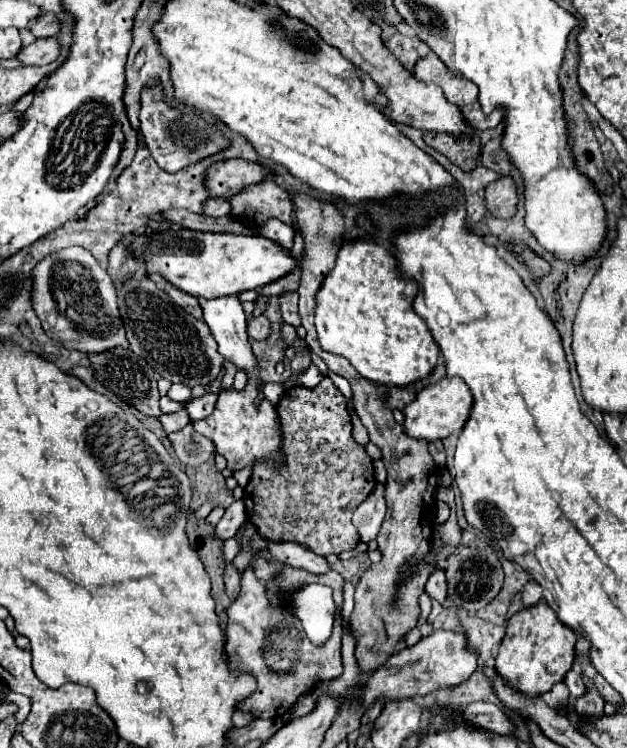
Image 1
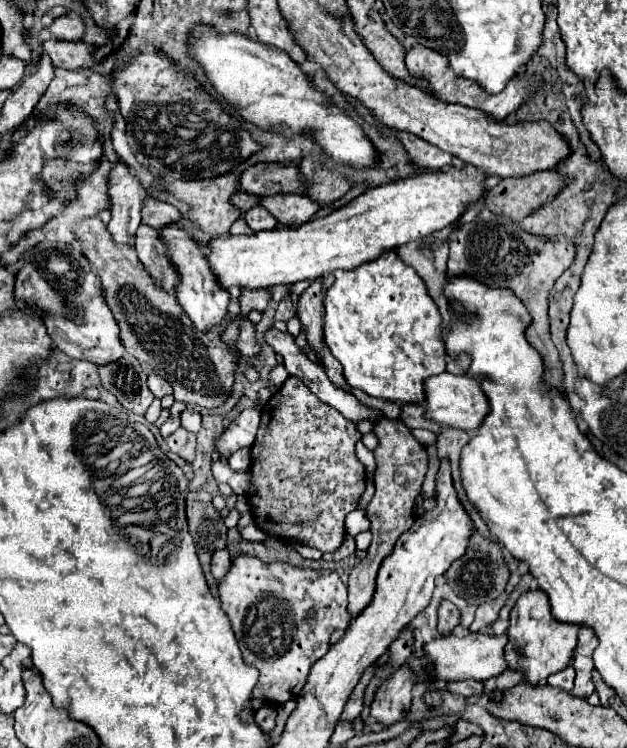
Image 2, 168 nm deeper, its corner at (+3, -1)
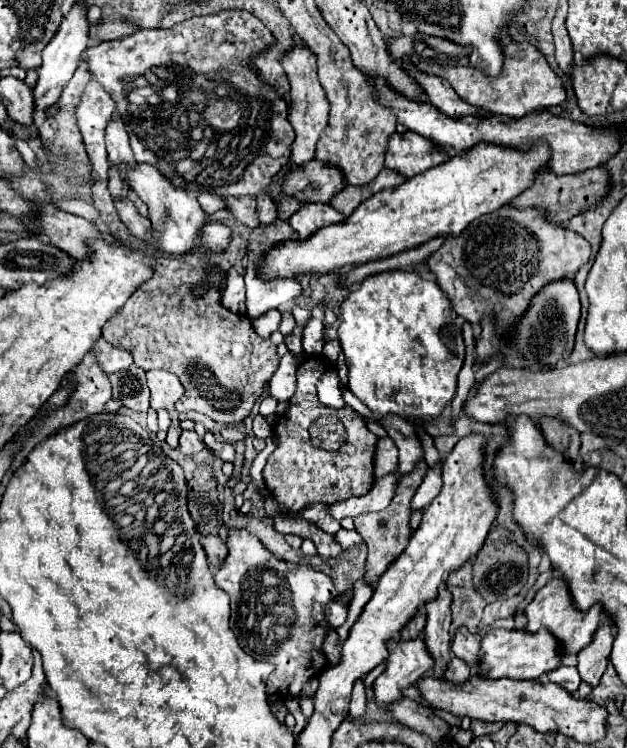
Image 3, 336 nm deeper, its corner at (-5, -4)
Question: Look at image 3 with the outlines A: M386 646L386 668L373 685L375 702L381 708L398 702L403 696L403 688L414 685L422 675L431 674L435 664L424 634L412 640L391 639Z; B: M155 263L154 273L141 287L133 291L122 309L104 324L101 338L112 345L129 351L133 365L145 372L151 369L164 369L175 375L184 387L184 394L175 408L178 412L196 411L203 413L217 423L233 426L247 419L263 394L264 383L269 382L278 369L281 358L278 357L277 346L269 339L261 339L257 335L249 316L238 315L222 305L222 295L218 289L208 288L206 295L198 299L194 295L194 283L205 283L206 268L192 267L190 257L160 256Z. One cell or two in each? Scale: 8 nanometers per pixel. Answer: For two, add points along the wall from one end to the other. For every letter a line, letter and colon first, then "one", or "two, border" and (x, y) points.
A: one
B: one

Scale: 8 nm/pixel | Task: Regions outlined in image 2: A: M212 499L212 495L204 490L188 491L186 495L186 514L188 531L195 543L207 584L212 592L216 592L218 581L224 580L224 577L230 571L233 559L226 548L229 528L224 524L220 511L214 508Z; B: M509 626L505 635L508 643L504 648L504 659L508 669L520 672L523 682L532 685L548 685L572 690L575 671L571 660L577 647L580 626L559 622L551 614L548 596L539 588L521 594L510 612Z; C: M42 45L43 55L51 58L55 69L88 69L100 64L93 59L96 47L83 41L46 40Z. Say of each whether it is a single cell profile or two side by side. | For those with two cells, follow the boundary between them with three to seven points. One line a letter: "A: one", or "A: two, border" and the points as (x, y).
A: two, border (225, 547), (218, 549), (211, 556), (210, 573), (217, 581)
B: two, border (570, 665), (552, 673), (546, 679), (547, 682)
C: one

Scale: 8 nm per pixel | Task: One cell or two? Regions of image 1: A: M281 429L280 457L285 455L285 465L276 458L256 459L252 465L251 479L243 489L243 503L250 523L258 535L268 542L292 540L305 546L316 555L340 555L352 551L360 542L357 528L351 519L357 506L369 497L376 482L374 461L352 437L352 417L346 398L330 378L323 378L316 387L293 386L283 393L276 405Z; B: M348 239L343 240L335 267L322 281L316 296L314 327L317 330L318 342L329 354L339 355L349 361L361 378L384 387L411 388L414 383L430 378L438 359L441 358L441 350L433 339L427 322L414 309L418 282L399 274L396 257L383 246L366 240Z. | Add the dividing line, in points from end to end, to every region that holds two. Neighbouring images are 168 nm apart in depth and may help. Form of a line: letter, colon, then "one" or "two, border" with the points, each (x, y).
A: one
B: one

